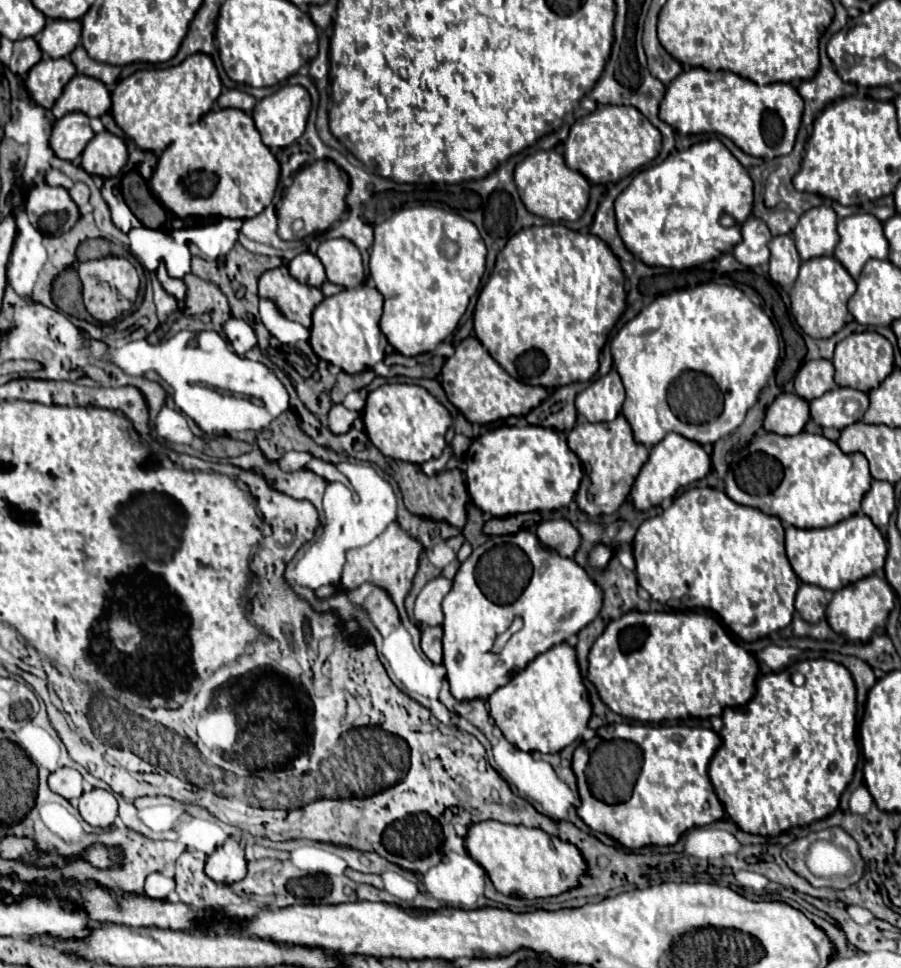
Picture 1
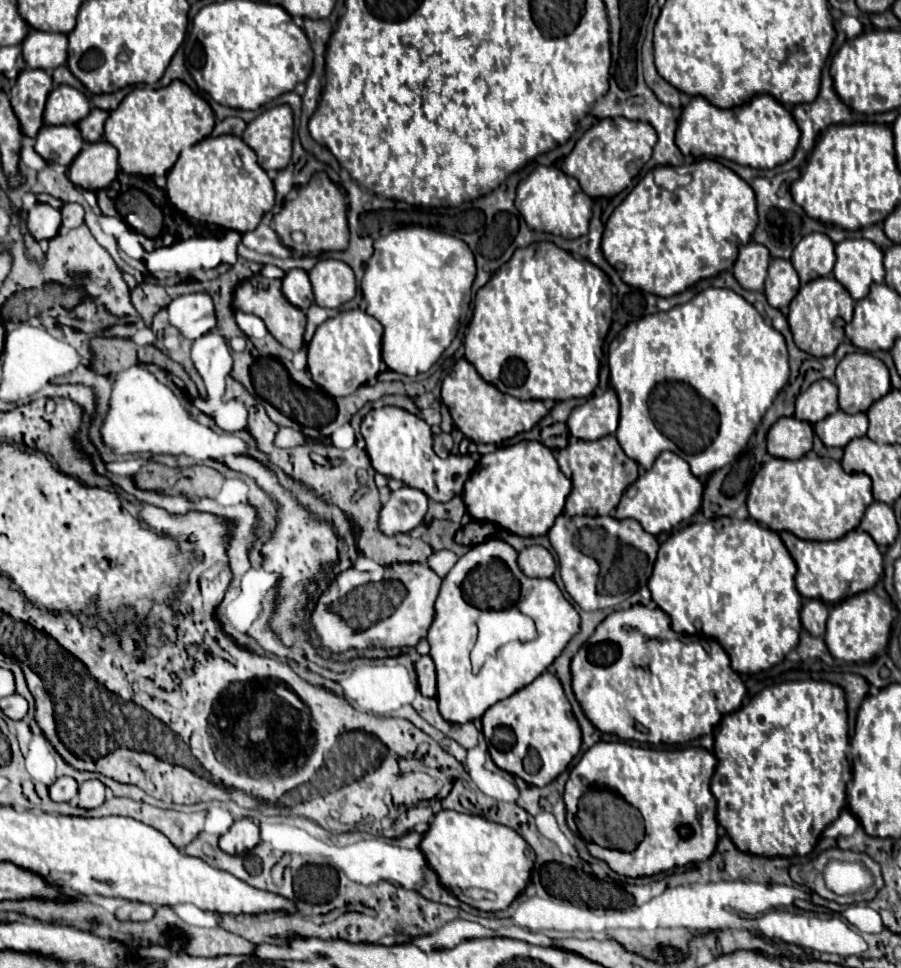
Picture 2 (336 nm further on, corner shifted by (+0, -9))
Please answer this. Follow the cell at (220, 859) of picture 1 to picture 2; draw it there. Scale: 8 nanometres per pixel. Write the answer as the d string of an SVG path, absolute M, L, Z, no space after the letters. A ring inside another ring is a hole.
M240 818L232 824L232 828L220 836L220 848L228 854L240 854L244 850L252 850L260 842L258 826L252 818Z

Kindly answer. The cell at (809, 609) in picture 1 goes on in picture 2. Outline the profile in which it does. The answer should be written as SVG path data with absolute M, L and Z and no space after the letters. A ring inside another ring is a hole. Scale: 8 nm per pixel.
M806 600L802 610L800 610L802 626L812 634L812 636L824 636L826 630L826 620L828 620L828 608L820 600Z

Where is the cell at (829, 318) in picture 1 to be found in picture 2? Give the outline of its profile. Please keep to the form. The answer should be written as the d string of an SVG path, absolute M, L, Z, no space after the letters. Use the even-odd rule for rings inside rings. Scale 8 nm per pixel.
M832 276L816 278L804 284L796 294L796 298L792 300L788 312L788 324L794 334L796 346L816 358L832 356L838 344L844 340L844 324L852 320L852 310L854 310L854 300L850 298L848 290Z

